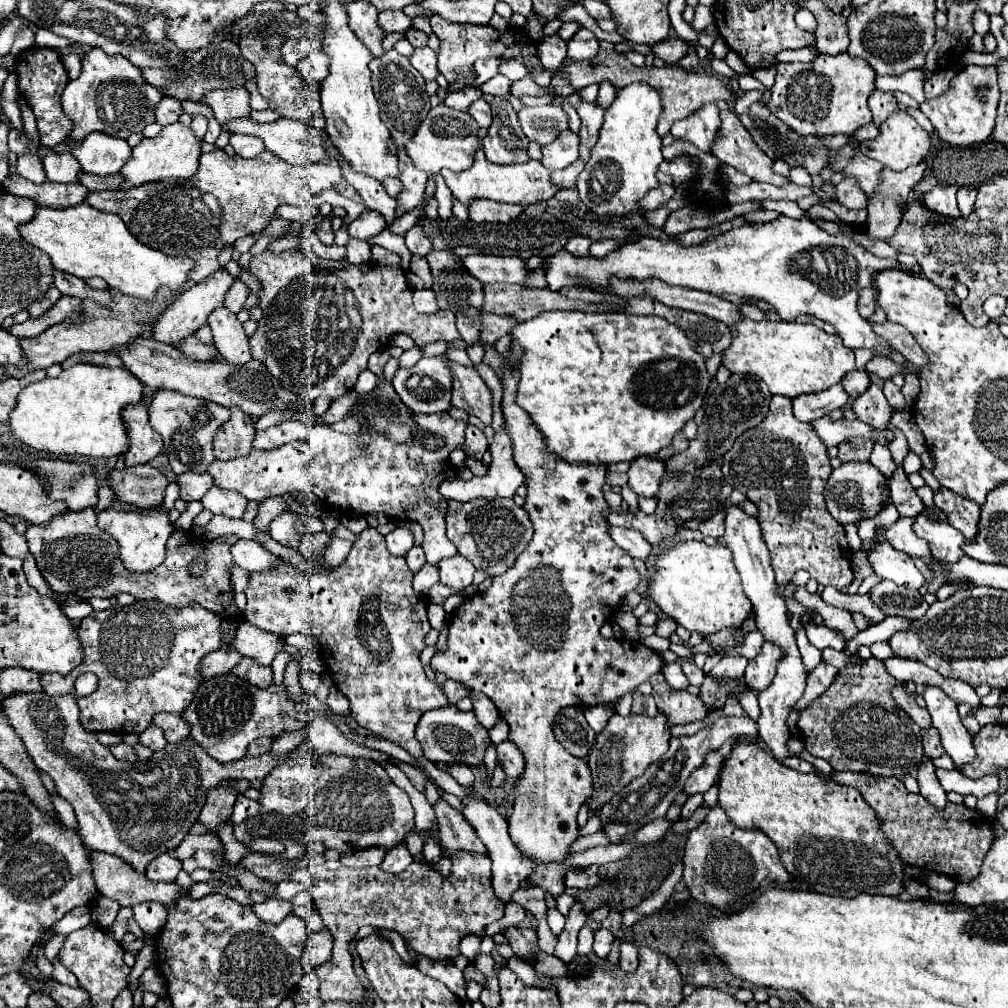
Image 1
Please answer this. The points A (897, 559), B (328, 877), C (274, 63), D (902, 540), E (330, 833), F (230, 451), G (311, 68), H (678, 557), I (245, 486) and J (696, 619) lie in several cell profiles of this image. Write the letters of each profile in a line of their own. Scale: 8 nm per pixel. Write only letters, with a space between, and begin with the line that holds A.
A
B
C
D
E
F
G
H J
I

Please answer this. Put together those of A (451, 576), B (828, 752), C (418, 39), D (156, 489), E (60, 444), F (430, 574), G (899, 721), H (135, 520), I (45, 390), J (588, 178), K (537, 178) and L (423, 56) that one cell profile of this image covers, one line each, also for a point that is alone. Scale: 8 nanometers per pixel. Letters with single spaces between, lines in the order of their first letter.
A
B G
C
D
E I
F
H
J
K
L

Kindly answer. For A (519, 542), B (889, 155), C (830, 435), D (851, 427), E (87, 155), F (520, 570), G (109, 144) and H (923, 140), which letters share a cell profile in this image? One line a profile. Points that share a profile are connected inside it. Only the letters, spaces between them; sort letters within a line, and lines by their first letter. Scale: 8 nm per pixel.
A
B H
C D
E G
F

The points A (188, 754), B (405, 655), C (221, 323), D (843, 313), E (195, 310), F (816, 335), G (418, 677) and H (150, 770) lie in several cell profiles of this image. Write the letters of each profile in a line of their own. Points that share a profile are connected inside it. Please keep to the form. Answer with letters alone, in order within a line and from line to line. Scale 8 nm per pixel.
A H
B G
C
D
E
F

